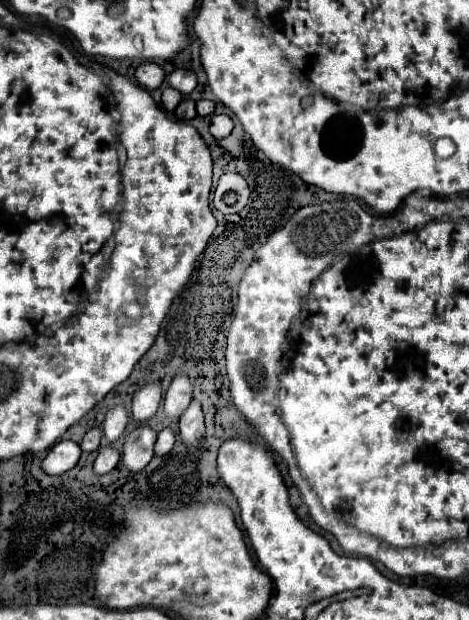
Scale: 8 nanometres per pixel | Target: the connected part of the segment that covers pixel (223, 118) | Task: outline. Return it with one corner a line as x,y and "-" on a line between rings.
214,114
214,116
212,116
210,132
212,132
214,138
224,138
224,136
228,136
228,134
232,132
232,128
234,128
234,122
232,122
230,116
226,116
226,114

